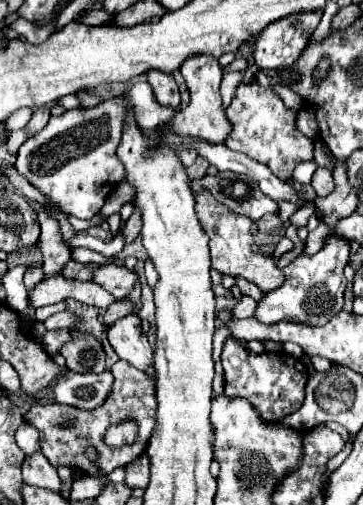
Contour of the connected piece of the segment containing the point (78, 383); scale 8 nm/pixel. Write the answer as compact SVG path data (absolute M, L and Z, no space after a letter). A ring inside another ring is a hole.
M65 371L55 383L55 399L57 403L91 411L105 403L107 395L111 393L111 387L113 387L111 371L103 371L97 375L93 373L79 375L73 371Z

